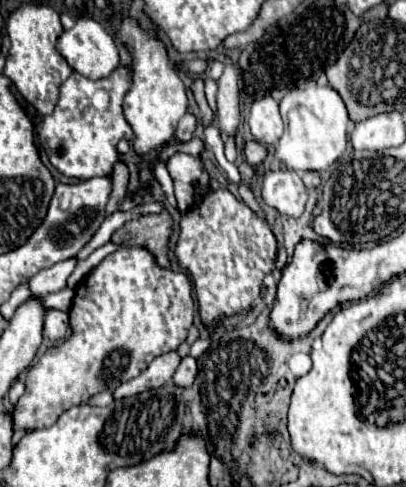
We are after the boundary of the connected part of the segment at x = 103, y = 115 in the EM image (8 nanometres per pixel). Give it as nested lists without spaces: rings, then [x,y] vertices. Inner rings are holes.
[[[119,65],[109,77],[91,81],[77,71],[61,85],[57,107],[51,115],[43,119],[43,127],[39,129],[39,143],[43,145],[51,165],[67,177],[75,179],[91,179],[91,177],[107,177],[113,173],[115,163],[119,161],[117,143],[119,139],[133,139],[133,129],[125,123],[123,115],[123,97],[129,91],[131,73],[123,65]],[[97,89],[105,89],[109,93],[109,107],[105,111],[97,111],[91,103],[93,93]]]

